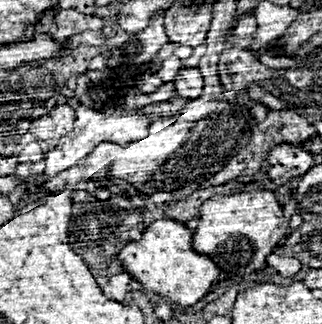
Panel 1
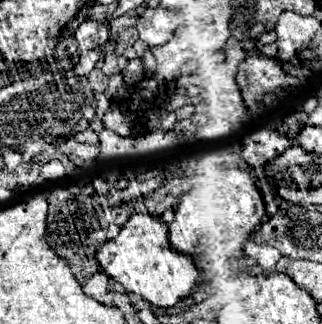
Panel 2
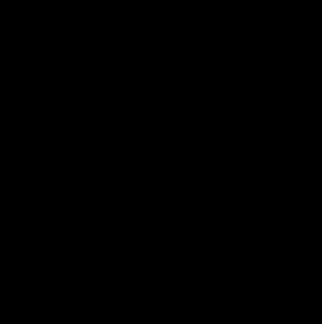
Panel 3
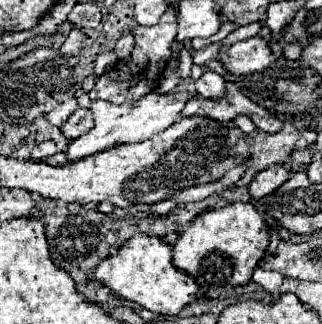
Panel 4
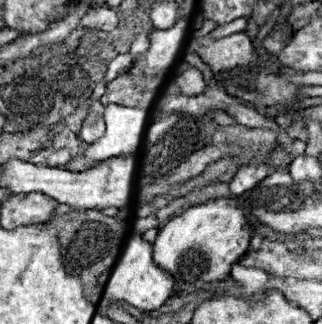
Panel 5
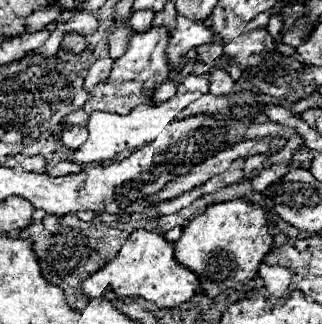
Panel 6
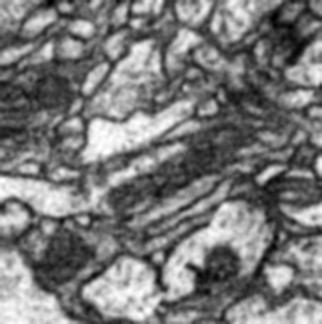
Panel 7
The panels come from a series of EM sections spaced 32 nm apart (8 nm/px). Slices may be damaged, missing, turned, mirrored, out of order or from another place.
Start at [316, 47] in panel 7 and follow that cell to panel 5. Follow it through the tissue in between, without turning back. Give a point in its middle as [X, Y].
[317, 48]

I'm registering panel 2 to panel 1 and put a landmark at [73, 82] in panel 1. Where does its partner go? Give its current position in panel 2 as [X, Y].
[96, 101]

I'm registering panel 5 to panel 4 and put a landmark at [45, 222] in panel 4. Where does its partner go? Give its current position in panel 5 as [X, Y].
[61, 227]

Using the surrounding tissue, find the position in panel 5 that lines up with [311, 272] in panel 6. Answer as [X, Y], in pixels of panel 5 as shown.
[292, 277]

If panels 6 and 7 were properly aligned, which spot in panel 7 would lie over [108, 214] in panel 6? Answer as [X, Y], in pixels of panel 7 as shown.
[106, 218]

